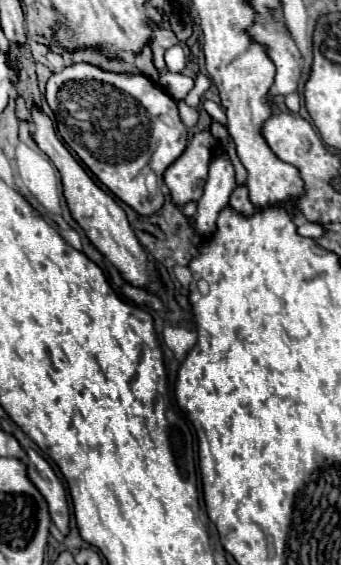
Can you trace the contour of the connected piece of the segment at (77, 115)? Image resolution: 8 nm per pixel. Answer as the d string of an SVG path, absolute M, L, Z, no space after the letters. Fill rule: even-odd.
M75 63L75 65L71 65L71 67L65 67L61 73L55 73L55 75L53 75L53 77L47 81L47 103L51 105L51 109L53 109L55 117L57 117L57 131L59 131L59 135L63 137L63 141L65 141L65 143L67 143L67 145L69 145L69 147L71 147L71 149L73 149L73 151L79 155L79 159L81 159L81 161L83 161L83 163L85 163L85 165L87 165L87 167L89 167L89 169L91 169L91 171L97 175L97 179L99 179L103 185L107 185L107 189L109 189L113 195L117 195L117 197L119 197L123 203L127 203L131 209L135 209L139 215L145 215L145 217L149 217L149 215L157 213L157 211L163 207L163 203L165 203L165 197L163 197L163 193L161 193L161 189L159 189L159 185L161 185L161 179L163 179L163 173L165 173L165 169L169 167L169 163L173 163L173 161L175 161L175 159L177 159L177 157L179 157L179 155L185 151L185 147L187 147L187 129L185 129L185 125L181 123L181 119L179 119L177 103L173 101L173 97L169 97L169 95L167 95L167 93L165 93L165 91L163 91L163 89L161 89L161 87L159 87L155 81L151 81L151 79L149 79L149 77L145 77L143 73L111 73L111 71L105 71L105 69L101 69L101 67L97 67L97 65L91 65L91 63ZM163 115L169 115L169 117L173 117L173 121L175 121L177 125L175 125L175 127L167 127L167 125L163 123ZM161 141L171 141L171 149L169 149L165 143L161 143ZM151 171L153 171L153 173L155 173L155 177L159 179L159 185L157 185L157 189L155 189L155 191L151 191L151 189L147 187L147 175L149 175Z

